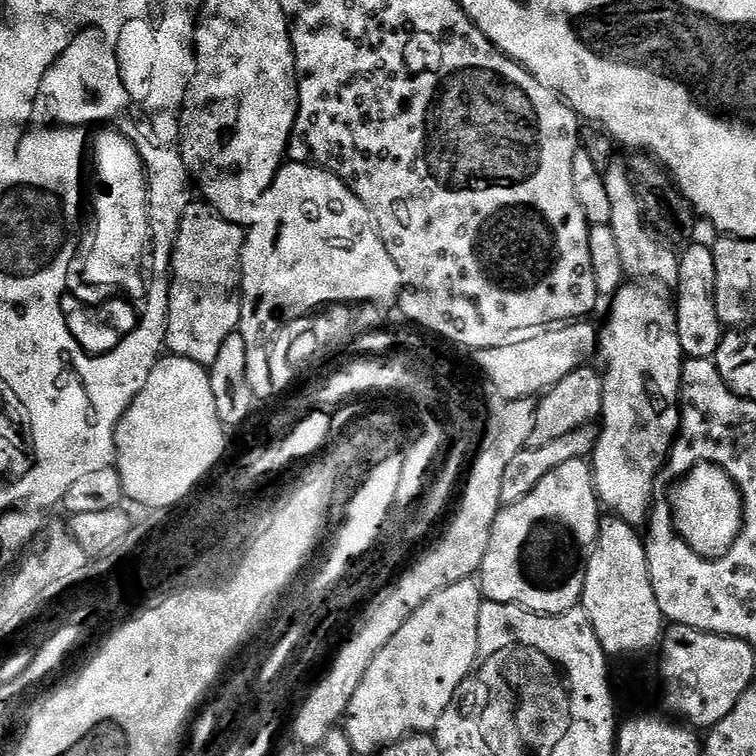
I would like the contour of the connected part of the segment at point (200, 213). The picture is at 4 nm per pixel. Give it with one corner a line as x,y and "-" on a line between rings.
189,202
178,226
176,244
172,247
170,287
168,289
168,329
164,335
167,351
174,356
190,358
210,366
218,358
220,347
240,327
240,259
244,253
246,232
243,227
218,214
207,202

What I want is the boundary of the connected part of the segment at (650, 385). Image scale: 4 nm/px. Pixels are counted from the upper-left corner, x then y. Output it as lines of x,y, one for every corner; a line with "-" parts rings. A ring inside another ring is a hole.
640,282
625,283
611,297
612,309
598,336
598,352
601,357
604,355
604,429
599,429
596,451
592,453
590,463
601,505
633,526
643,525
647,521
654,503
652,495
656,492
656,479
660,471
665,471
680,430
680,372
684,369
686,357
678,338
673,301
669,297
667,300
663,291
655,290
660,291

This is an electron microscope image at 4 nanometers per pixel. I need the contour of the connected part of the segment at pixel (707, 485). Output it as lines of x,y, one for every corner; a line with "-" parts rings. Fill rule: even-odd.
701,462
681,480
670,503
680,536
700,556
724,556
740,536
744,503
740,489
720,465

